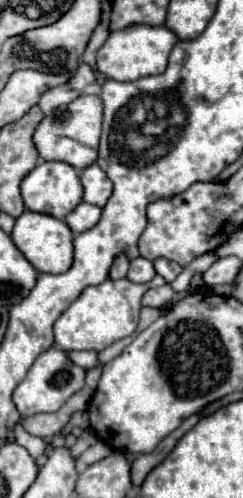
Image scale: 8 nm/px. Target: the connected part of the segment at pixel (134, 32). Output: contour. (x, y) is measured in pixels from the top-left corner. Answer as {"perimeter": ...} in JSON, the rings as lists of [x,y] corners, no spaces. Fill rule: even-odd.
{"perimeter":[[[133,25],[121,31],[113,31],[97,51],[97,71],[113,81],[135,81],[147,75],[159,75],[167,69],[169,53],[177,41],[179,39],[175,37],[175,33],[171,33],[165,25]]]}

